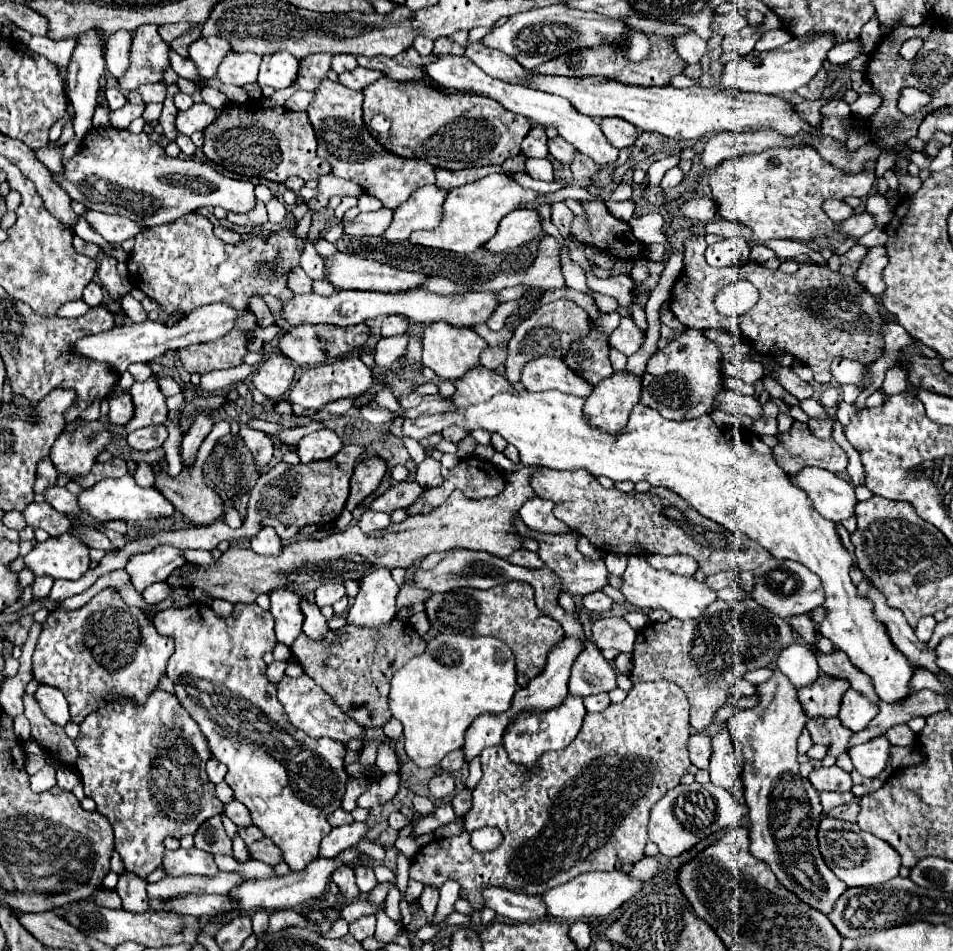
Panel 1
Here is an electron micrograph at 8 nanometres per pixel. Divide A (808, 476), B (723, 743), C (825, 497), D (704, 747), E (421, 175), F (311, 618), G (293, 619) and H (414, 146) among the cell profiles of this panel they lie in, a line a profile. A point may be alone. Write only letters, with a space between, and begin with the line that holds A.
A C
B
D
E
F
G
H

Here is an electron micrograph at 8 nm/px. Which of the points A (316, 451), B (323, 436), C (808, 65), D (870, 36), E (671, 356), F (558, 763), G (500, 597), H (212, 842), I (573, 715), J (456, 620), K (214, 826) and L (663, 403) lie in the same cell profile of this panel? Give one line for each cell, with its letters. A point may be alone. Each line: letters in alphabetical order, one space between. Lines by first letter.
A B
C
D
E L
F
G J
H K
I

